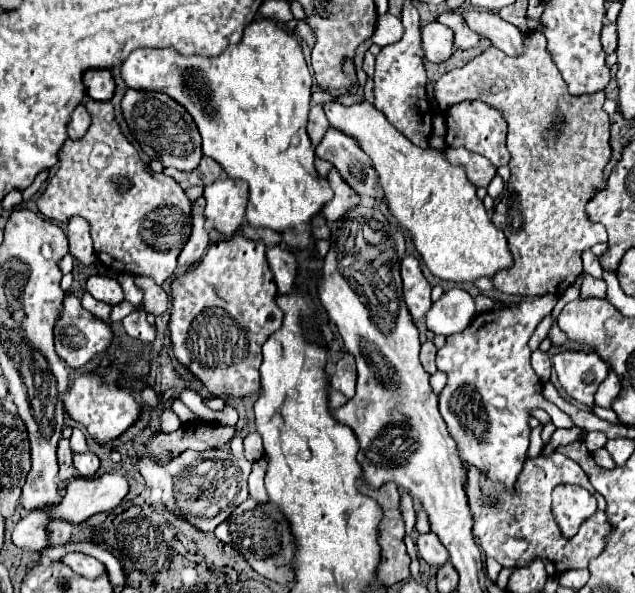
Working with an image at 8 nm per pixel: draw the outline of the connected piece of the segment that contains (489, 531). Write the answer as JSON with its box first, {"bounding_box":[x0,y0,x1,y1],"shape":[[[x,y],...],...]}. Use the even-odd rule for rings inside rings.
{"bounding_box":[467,454,613,577],"shape":[[[553,454],[553,456],[539,456],[533,460],[525,460],[523,466],[523,474],[519,476],[519,482],[515,484],[515,494],[503,494],[503,490],[499,490],[499,494],[495,494],[495,490],[491,490],[491,486],[487,486],[487,478],[483,478],[479,474],[479,470],[475,470],[475,466],[467,466],[469,470],[469,478],[467,478],[467,494],[469,494],[469,502],[471,502],[471,512],[475,518],[475,526],[473,526],[473,534],[479,540],[481,548],[485,550],[487,558],[495,558],[501,566],[525,566],[531,558],[535,556],[543,556],[543,561],[550,577],[556,574],[563,574],[565,570],[571,568],[587,568],[589,562],[593,558],[597,558],[603,548],[607,546],[607,536],[613,532],[611,522],[607,520],[605,514],[605,498],[597,496],[599,502],[599,510],[593,518],[589,518],[589,522],[583,522],[583,526],[579,528],[579,534],[575,534],[573,538],[565,538],[557,526],[557,522],[553,520],[551,514],[551,490],[559,484],[579,484],[583,488],[587,488],[589,492],[595,490],[587,478],[587,474],[583,472],[583,468],[573,462],[571,458],[563,456],[563,454]]]}

